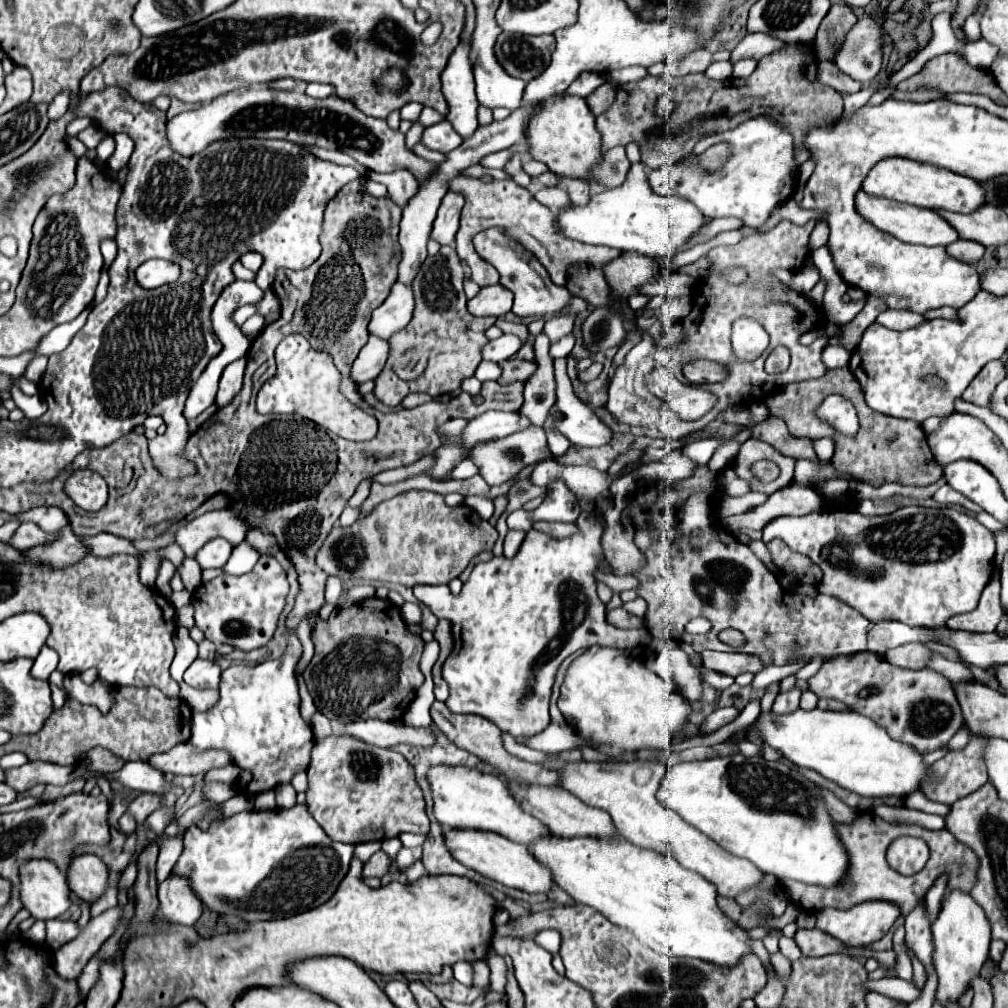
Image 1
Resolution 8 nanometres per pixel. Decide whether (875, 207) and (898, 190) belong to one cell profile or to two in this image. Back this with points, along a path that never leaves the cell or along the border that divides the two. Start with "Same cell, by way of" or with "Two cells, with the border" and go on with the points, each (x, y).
Two cells, with the border (861, 189), (865, 190), (866, 194), (869, 194), (871, 197), (890, 199), (904, 204), (911, 204), (923, 209), (939, 211)

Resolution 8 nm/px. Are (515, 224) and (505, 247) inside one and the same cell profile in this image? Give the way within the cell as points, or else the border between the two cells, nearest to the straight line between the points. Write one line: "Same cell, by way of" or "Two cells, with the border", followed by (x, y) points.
Two cells, with the border (482, 232), (493, 227), (505, 229), (509, 233), (509, 237), (519, 240), (519, 243), (522, 243), (529, 250), (529, 253), (533, 254)

